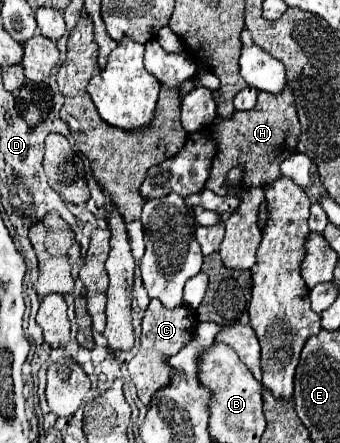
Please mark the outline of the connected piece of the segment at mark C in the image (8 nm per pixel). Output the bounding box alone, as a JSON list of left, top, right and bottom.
[128,299,194,405]

